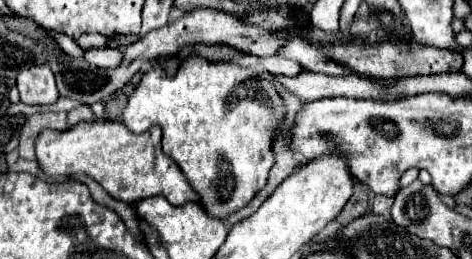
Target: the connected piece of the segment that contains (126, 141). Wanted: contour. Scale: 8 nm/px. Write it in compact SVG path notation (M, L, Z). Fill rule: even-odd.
M81 121L79 125L67 131L51 131L51 129L41 131L35 143L35 151L37 151L37 163L45 175L57 177L57 175L85 173L93 177L111 197L125 201L129 205L135 205L141 199L155 197L155 195L165 195L171 205L199 201L199 195L193 191L193 187L189 185L187 177L177 167L177 163L161 151L161 127L159 125L153 125L145 133L135 135L121 121Z

